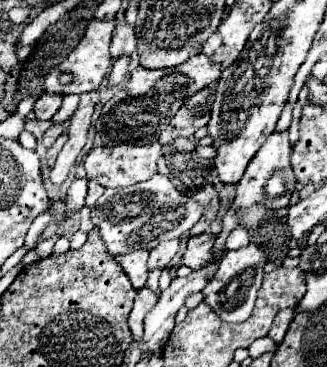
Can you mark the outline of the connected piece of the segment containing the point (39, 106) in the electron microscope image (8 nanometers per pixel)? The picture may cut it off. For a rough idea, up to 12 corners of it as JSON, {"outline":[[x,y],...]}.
{"outline":[[42,93],[34,103],[38,121],[50,121],[62,97]]}

